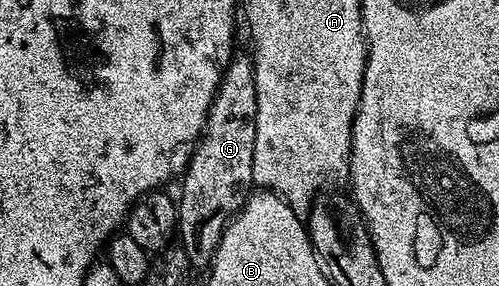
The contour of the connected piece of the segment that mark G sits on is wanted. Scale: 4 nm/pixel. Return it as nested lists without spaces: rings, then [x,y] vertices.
[[[237,53],[224,68],[224,75],[220,78],[216,95],[210,104],[204,132],[193,149],[192,159],[179,183],[178,242],[184,247],[189,267],[207,268],[212,265],[212,258],[216,255],[224,229],[240,211],[253,185],[257,116],[254,64],[247,53]]]

